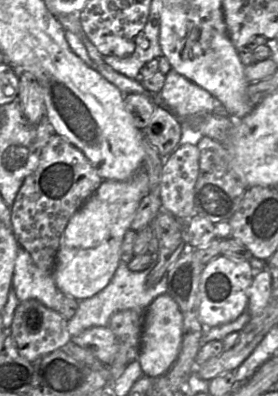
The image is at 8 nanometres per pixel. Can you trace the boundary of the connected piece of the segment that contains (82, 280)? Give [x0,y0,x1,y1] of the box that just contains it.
[52,169,150,301]

